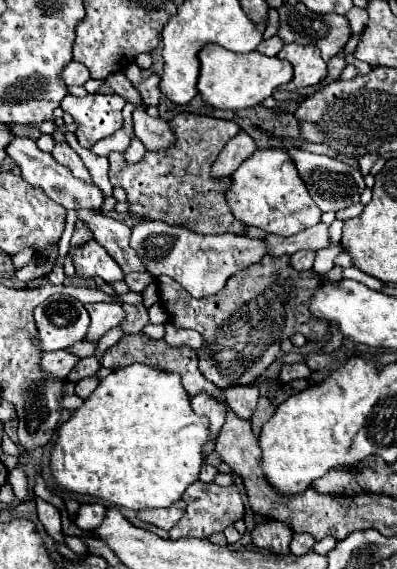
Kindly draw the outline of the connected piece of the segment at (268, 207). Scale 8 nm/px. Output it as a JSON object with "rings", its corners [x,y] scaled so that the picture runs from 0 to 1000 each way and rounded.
{"rings":[[[642,264],[587,306],[582,327],[567,337],[577,369],[617,397],[647,397],[678,411],[738,415],[768,401],[809,390],[809,369],[783,351],[768,323],[758,320],[723,264]]]}

